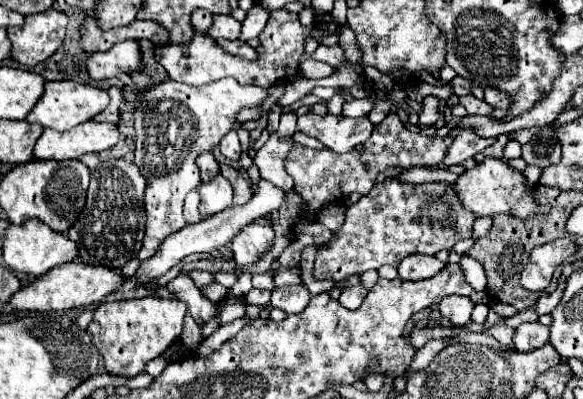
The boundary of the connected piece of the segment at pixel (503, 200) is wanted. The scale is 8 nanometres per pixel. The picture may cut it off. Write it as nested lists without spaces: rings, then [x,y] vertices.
[[[486,159],[484,163],[476,165],[474,169],[464,171],[458,181],[456,181],[456,191],[460,195],[460,201],[464,203],[464,207],[468,207],[468,211],[476,213],[478,217],[482,215],[498,215],[498,213],[510,213],[516,215],[520,219],[532,217],[532,215],[540,215],[540,213],[548,213],[548,205],[538,205],[534,201],[532,195],[532,187],[526,183],[526,177],[512,169],[506,161],[500,159]]]

